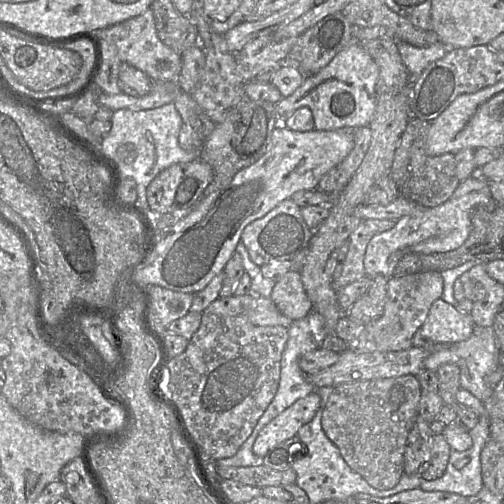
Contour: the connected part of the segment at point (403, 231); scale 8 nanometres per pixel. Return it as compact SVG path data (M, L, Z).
M488 186L482 191L471 192L459 198L451 197L438 206L421 208L421 212L401 217L392 229L374 235L369 241L364 257L366 275L368 277L383 275L391 278L395 264L399 261L399 251L405 248L448 252L461 247L470 234L470 214L476 206L484 206L488 211L493 211L498 206Z

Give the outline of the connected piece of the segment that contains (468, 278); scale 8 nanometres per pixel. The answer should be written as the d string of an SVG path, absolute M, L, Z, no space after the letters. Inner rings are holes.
M477 264L456 279L454 298L458 302L467 299L475 303L482 300L496 283L488 275L485 264Z

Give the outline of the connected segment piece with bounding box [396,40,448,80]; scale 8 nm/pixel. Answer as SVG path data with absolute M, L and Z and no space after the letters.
M398 40L396 45L409 73L409 80L418 77L430 63L441 59L448 50L441 42L418 47L406 41Z

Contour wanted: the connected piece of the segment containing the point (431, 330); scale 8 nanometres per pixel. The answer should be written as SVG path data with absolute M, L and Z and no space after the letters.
M442 298L434 301L422 332L437 345L450 345L468 340L475 324L471 314L460 313Z

